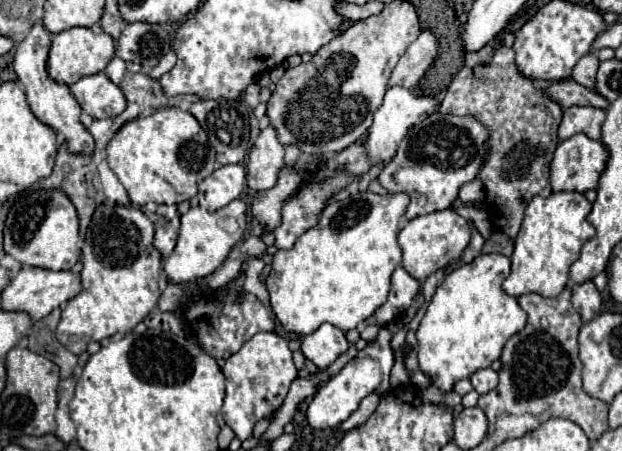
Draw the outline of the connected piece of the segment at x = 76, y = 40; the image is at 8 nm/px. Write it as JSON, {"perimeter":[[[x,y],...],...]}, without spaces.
{"perimeter":[[[73,27],[61,33],[55,33],[51,37],[51,51],[49,51],[49,61],[47,61],[47,73],[53,81],[61,85],[71,85],[79,81],[85,75],[95,75],[105,69],[109,63],[111,55],[115,51],[115,43],[109,35],[97,29],[87,29],[87,27]]]}

